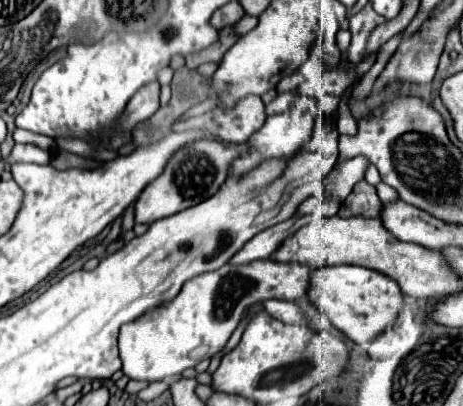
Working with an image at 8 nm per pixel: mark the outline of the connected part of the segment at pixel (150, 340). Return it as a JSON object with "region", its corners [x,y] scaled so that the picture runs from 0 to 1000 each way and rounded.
{"region":[[[551,640],[529,655],[486,650],[473,665],[413,685],[369,744],[261,808],[257,872],[266,887],[266,921],[283,936],[339,941],[425,901],[486,852],[533,754],[577,734],[641,739],[659,729],[667,719],[672,670],[676,660],[663,650]]]}

